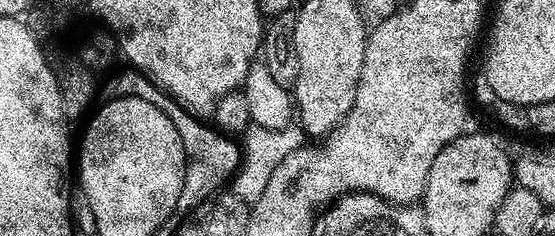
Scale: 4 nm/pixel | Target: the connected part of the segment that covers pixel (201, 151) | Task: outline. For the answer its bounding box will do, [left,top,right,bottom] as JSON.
[102,67,241,215]

